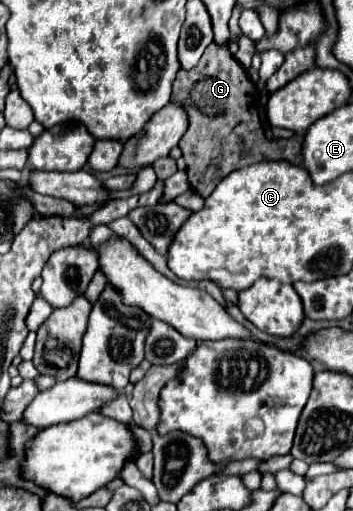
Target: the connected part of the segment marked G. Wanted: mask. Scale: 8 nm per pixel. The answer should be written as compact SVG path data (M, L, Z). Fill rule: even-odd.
M208 45L198 69L178 71L170 99L180 103L188 115L188 129L180 139L180 149L186 159L188 181L196 193L208 197L230 171L262 159L302 159L302 139L266 139L258 115L258 89L228 51L228 45Z

